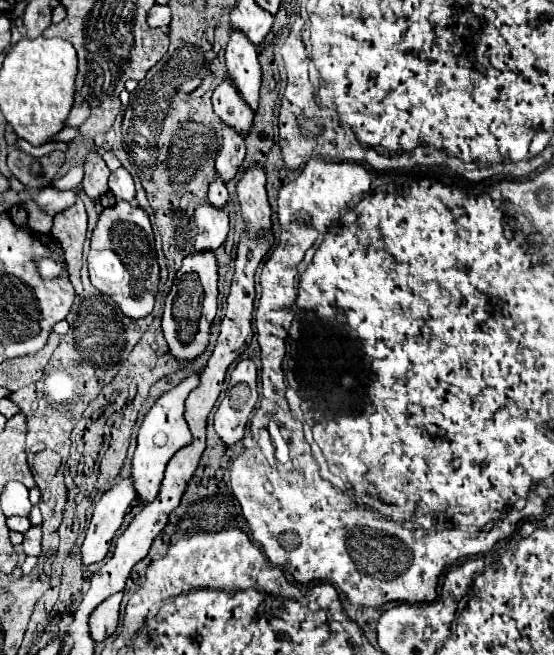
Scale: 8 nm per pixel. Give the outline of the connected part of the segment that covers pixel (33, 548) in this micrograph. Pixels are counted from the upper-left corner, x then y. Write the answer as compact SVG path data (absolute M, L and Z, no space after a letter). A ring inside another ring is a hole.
M40 525L36 527L30 527L26 533L24 533L24 541L22 541L22 549L26 555L32 555L32 557L38 557L40 555Z

